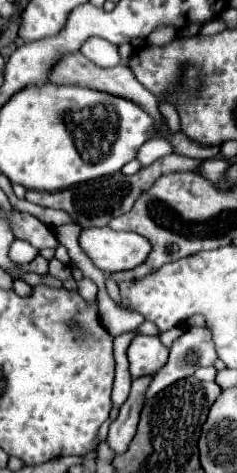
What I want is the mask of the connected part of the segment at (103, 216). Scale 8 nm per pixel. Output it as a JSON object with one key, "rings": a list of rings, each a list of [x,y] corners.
{"rings":[[[167,155],[159,161],[155,161],[149,167],[143,167],[139,173],[127,177],[123,173],[115,173],[111,177],[103,177],[103,179],[95,179],[71,189],[63,189],[63,191],[53,191],[53,193],[43,193],[43,191],[27,191],[25,199],[29,199],[31,203],[37,203],[41,207],[51,207],[51,209],[61,209],[65,211],[73,223],[77,223],[79,227],[87,229],[87,227],[105,227],[113,217],[119,217],[127,211],[131,211],[131,207],[135,205],[135,201],[147,191],[151,189],[151,185],[167,173],[183,173],[183,171],[193,171],[199,163],[195,159],[187,159],[181,155]]]}

